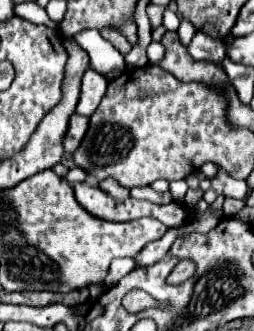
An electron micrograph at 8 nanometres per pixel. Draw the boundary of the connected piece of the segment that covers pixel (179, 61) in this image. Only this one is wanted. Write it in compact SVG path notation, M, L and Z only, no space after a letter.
M166 33L162 37L162 45L166 47L166 55L160 61L160 67L176 75L180 81L202 81L210 85L226 81L226 73L220 67L206 61L194 61L186 47L178 41L178 33Z

